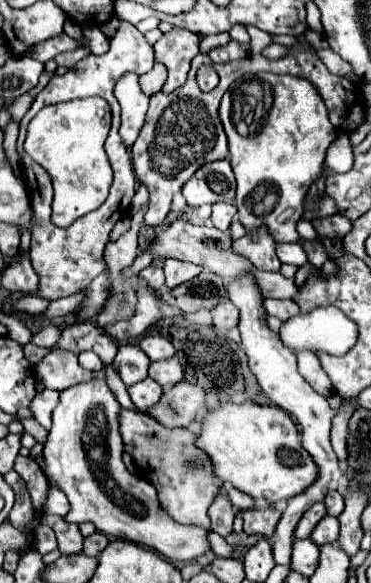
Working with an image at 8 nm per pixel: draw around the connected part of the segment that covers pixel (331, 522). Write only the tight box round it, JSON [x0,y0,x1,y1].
[311,516,339,546]

